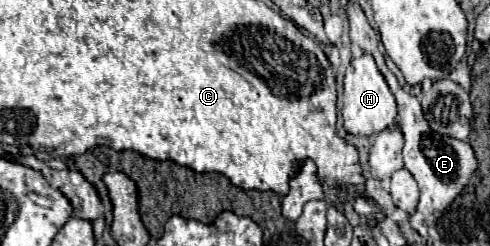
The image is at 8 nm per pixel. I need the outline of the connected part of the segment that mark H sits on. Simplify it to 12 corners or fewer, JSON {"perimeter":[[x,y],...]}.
{"perimeter":[[368,54],[346,70],[346,132],[374,136],[398,120]]}

